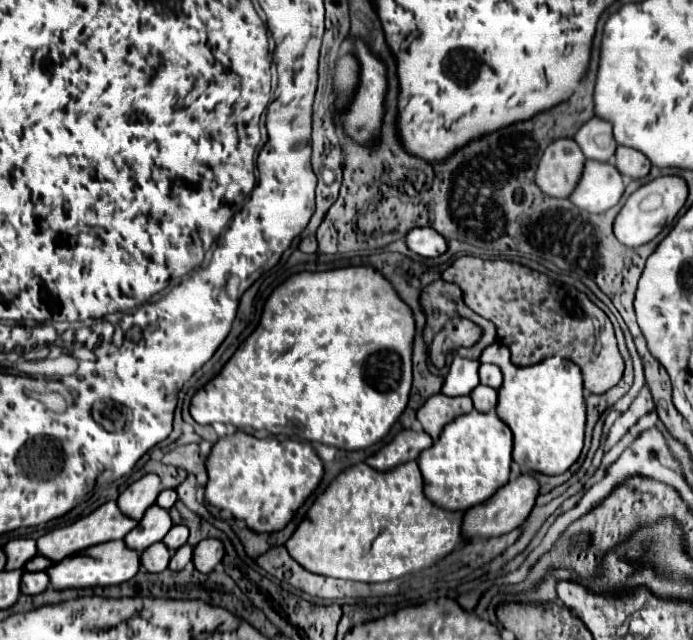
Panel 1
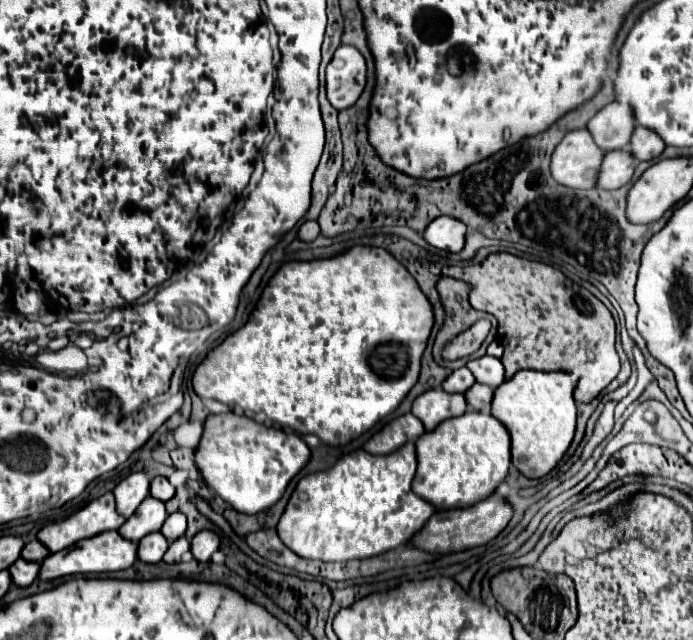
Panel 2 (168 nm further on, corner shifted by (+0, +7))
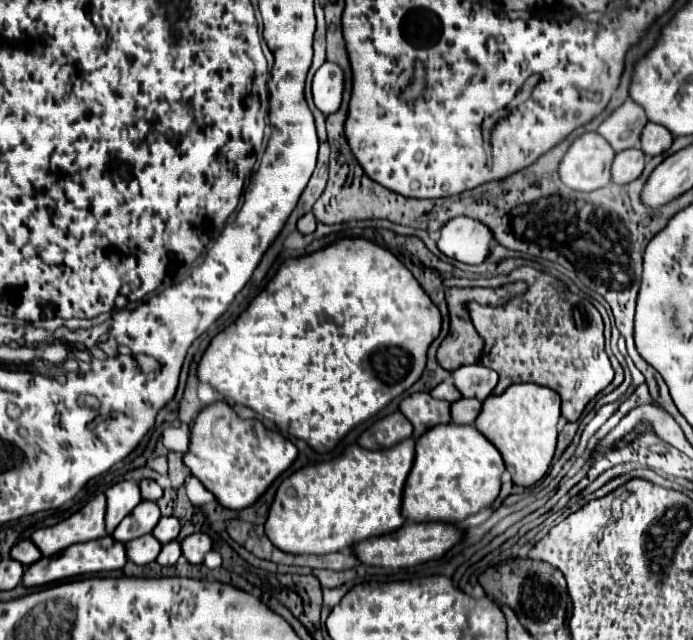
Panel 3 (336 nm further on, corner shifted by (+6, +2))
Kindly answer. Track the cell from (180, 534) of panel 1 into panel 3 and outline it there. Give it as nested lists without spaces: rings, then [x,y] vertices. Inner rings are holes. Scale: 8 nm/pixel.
[[[161,517],[157,529],[153,529],[153,537],[163,545],[177,539],[177,535],[179,535],[179,519],[175,517]]]

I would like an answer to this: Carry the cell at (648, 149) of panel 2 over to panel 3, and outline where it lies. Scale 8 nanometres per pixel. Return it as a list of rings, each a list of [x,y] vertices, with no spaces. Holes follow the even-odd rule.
[[[647,123],[641,135],[641,149],[645,155],[661,155],[665,153],[673,143],[673,135],[669,135],[669,129],[657,125],[657,123]]]

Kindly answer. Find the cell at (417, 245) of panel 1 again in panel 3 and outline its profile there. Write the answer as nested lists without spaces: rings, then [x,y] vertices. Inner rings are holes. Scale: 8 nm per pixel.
[[[455,217],[441,229],[437,245],[451,259],[467,265],[481,265],[491,253],[493,233],[481,221]]]

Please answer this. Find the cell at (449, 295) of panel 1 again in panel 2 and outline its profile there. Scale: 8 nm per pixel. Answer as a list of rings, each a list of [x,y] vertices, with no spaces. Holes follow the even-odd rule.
[[[443,276],[437,282],[437,292],[439,292],[441,304],[445,308],[445,324],[437,332],[437,338],[435,338],[435,344],[433,344],[433,354],[435,354],[435,360],[441,366],[459,368],[459,366],[463,366],[467,362],[467,358],[465,360],[457,360],[457,364],[455,362],[443,362],[441,360],[441,348],[445,346],[447,340],[457,336],[461,330],[469,328],[477,320],[475,318],[475,310],[471,308],[469,300],[467,300],[469,290],[471,290],[469,284],[459,282],[455,278],[445,278]]]

